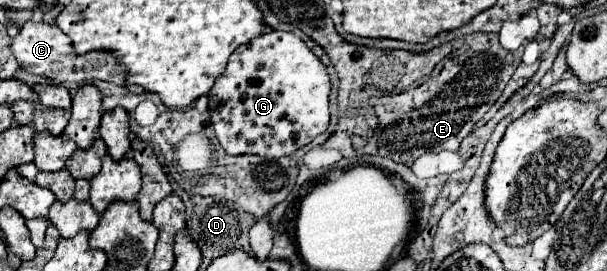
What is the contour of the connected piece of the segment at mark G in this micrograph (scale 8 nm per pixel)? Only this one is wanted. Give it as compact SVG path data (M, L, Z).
M269 31L253 39L249 45L239 47L227 63L225 75L221 75L213 91L209 93L209 111L215 135L229 155L261 155L277 159L291 155L297 149L309 145L317 135L329 127L329 93L331 79L327 67L313 55L313 51L293 33Z

